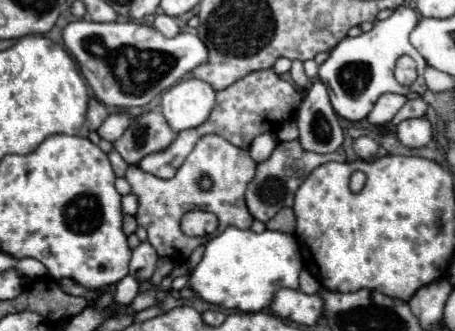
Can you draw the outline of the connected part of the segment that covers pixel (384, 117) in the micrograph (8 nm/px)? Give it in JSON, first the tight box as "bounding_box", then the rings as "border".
{"bounding_box":[368,95,406,125],"border":[[[384,95],[380,97],[380,101],[376,101],[372,113],[368,115],[368,121],[372,125],[386,125],[394,119],[394,115],[398,113],[398,109],[406,103],[404,95]]]}

